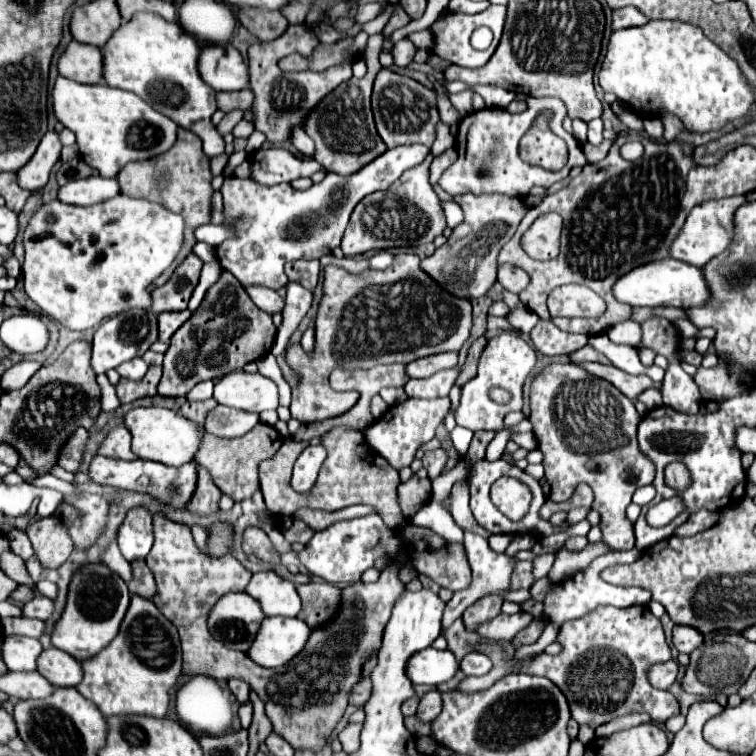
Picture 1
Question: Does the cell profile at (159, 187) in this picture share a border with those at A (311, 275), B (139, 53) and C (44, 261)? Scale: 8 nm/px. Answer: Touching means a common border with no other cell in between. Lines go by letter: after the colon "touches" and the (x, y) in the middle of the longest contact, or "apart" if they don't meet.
A: apart
B: touches (199, 137)
C: touches (168, 210)

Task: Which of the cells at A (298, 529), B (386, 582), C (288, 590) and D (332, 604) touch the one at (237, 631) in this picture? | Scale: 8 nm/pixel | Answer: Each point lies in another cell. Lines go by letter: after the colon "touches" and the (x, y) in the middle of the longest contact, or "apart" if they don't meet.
A: apart
B: touches (210, 631)
C: touches (257, 601)
D: apart

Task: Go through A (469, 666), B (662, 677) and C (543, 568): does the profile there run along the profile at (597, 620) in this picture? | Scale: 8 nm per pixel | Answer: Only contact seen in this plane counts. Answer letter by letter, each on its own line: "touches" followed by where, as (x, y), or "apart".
A: touches (491, 664)
B: touches (649, 678)
C: apart

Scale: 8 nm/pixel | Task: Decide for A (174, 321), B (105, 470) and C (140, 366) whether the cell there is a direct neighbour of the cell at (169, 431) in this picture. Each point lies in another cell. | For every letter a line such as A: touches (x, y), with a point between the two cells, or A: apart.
A: apart
B: touches (165, 464)
C: apart

